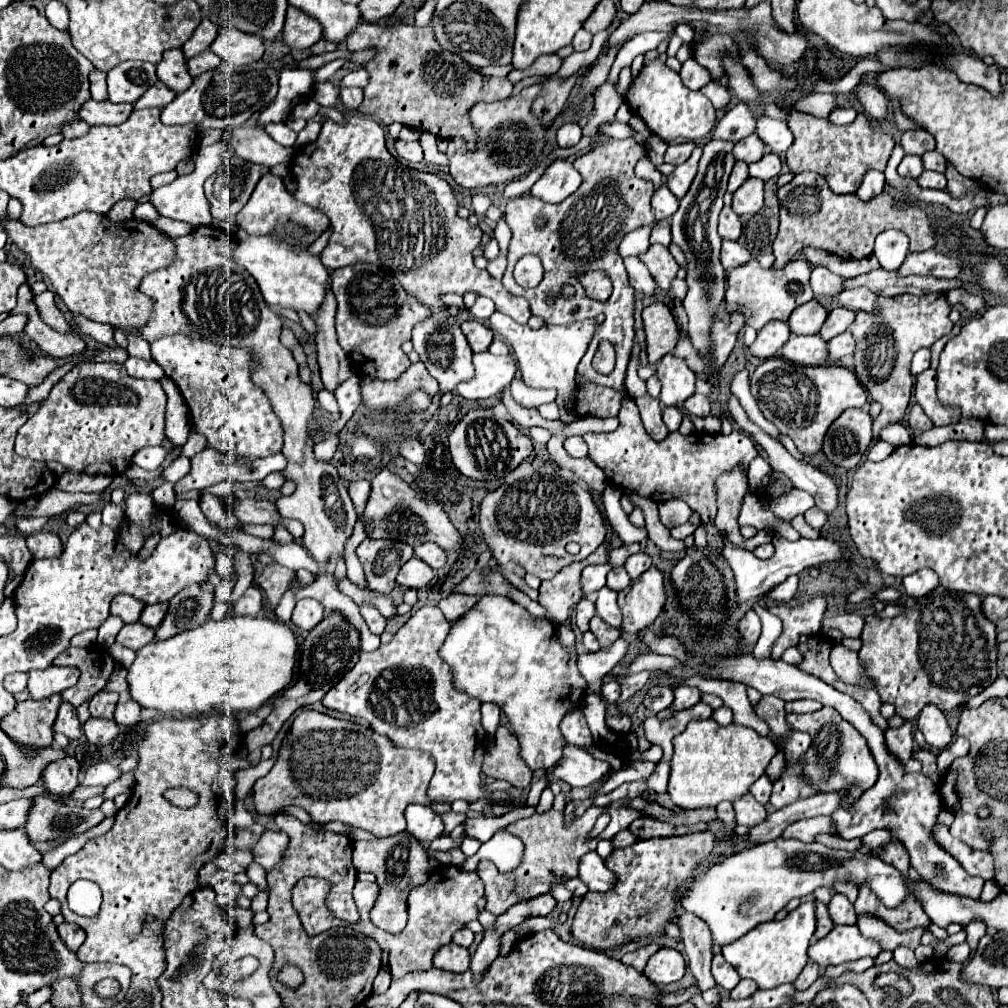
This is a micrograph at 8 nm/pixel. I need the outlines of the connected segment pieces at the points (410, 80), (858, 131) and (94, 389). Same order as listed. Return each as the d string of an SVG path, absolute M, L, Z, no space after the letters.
M359 23L347 37L349 49L375 47L377 55L365 63L369 83L363 89L365 99L359 107L361 113L375 117L377 121L391 125L399 121L411 129L433 133L435 137L463 137L469 147L475 147L475 131L469 123L469 109L481 101L499 101L511 95L513 83L499 77L481 77L477 71L451 51L445 51L431 27L381 27L371 23Z
M789 105L787 109L793 111L787 119L787 125L795 135L795 143L787 151L787 165L791 167L791 173L815 171L827 179L833 193L855 193L861 185L863 173L869 167L885 171L885 165L895 145L893 137L871 127L871 123L863 113L859 113L851 124L833 125L829 123L829 119L819 119L809 113L799 113Z
M83 361L51 389L39 411L19 429L15 439L15 453L35 461L57 461L69 473L121 475L131 465L131 459L139 449L149 445L163 445L165 401L167 395L159 381L129 377L119 363Z

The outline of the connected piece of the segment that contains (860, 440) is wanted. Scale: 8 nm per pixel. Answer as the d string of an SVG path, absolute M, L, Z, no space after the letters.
M865 409L843 411L839 419L829 427L823 453L843 469L853 469L871 445L871 415Z

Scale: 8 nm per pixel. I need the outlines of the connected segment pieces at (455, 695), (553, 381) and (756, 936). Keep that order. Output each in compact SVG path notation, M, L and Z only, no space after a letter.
M425 605L417 609L411 619L395 633L391 643L381 645L371 653L361 653L359 663L351 671L347 671L347 675L343 675L343 679L323 697L323 705L365 719L375 733L391 739L397 747L419 749L429 753L435 759L435 773L427 787L427 797L431 803L453 803L455 799L475 803L491 793L489 789L485 789L481 779L483 755L489 743L489 735L481 725L481 701L463 695L453 687L451 669L437 655L437 649L441 647L439 643L443 643L447 631L449 621L443 617L439 607Z
M495 311L491 317L489 317L489 329L503 337L505 341L509 341L509 345L513 347L515 351L515 357L517 357L517 365L519 365L519 371L523 375L523 381L529 385L529 387L541 387L541 389L555 389L557 391L557 407L559 407L559 419L563 423L573 423L579 419L577 411L573 409L575 407L575 369L577 369L577 363L581 361L589 341L591 341L591 335L595 331L595 323L601 323L603 321L603 315L595 317L595 321L581 321L581 323L573 323L573 325L543 325L541 329L533 331L529 325L521 325L521 323L515 323L509 315L503 315L499 311Z
M805 901L785 919L759 923L759 927L753 927L747 935L737 939L735 943L723 947L723 957L737 969L737 973L743 979L745 977L753 979L759 985L759 989L779 987L783 983L793 983L807 965L807 947L813 933L815 933L815 905L813 901Z

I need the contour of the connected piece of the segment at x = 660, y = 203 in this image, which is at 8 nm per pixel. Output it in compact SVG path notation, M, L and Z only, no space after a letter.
M661 185L661 189L657 189L651 197L651 205L653 205L655 217L661 221L661 219L669 219L677 211L679 199L675 199L675 195L671 195L667 185Z

